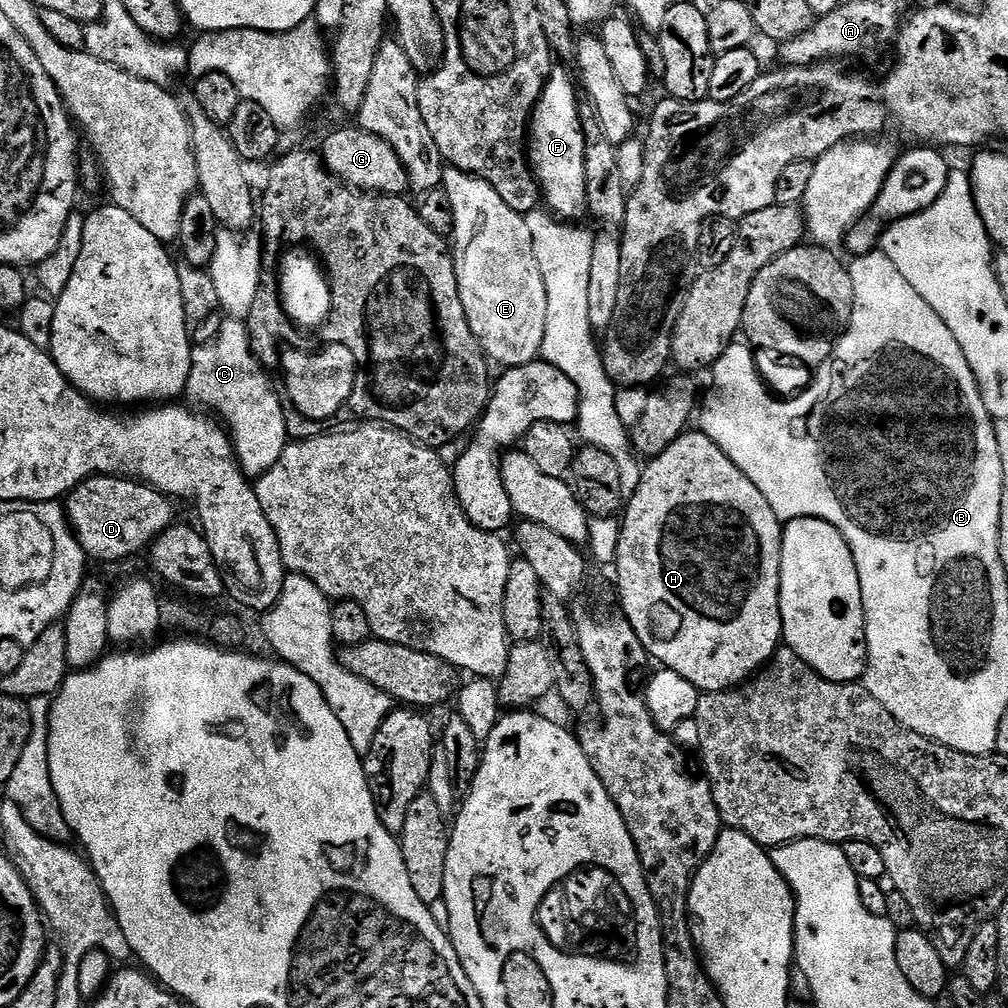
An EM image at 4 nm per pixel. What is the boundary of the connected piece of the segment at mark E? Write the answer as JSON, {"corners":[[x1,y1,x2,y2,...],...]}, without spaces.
{"corners":[[448,166,444,170,442,187,450,198,450,206,454,206,457,288,474,338,481,344,488,360,497,360,504,364,505,369,532,363,541,355,542,334,546,334,546,282,542,282,542,270,538,270,538,258,534,258,534,238,530,238,530,226,526,226,521,213,510,210,510,206,502,202,494,186,477,176,469,176]]}

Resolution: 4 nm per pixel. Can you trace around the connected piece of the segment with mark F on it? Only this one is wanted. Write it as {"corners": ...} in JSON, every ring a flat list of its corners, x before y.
{"corners":[[564,66,553,67,548,75,548,81,544,87,544,95,541,96,535,108,532,109,532,119,530,127,526,133,526,159,531,167,532,175,536,177,536,183,540,186,543,203,547,211,553,216,565,221,579,221,580,215,588,212,586,202,586,142,584,141,584,131,580,121,581,101,576,100,578,96,578,86,574,81,574,76,567,72]]}

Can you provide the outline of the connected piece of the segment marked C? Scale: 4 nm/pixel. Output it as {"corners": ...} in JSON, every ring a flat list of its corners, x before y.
{"corners":[[221,319,216,337,208,344,193,347,186,389,187,399,192,399,193,405,201,404,196,406,209,408,204,410,222,421,244,475,249,478,258,478,270,470,270,466,282,458,282,450,290,442,287,418,284,417,285,405,280,404,281,393,276,393,271,378,256,360,259,359,257,353,252,351,245,321]]}

